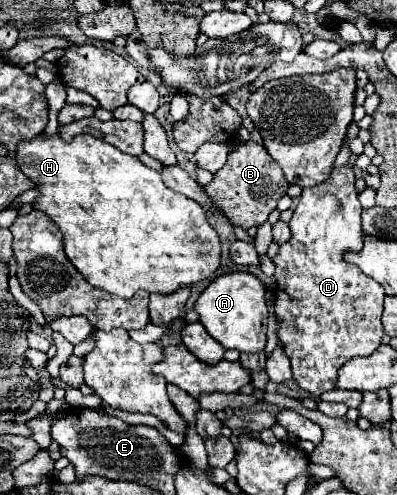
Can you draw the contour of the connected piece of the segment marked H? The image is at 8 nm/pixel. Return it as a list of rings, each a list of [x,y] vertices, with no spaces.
[[[42,132],[32,140],[18,142],[16,162],[40,194],[32,208],[44,212],[58,226],[64,236],[68,260],[88,284],[128,300],[136,290],[160,294],[174,292],[182,284],[190,286],[208,278],[220,266],[220,238],[208,224],[202,206],[166,188],[160,172],[144,166],[136,156],[130,156],[92,134],[78,134],[72,142],[64,142],[60,132],[52,136]]]

